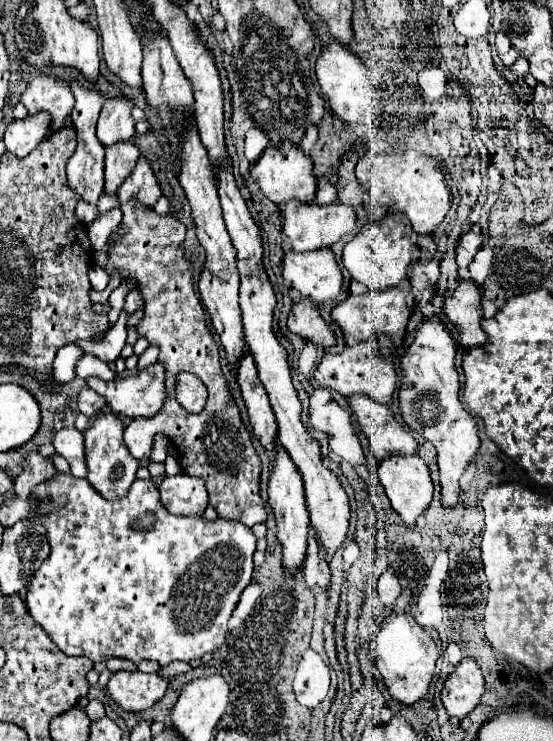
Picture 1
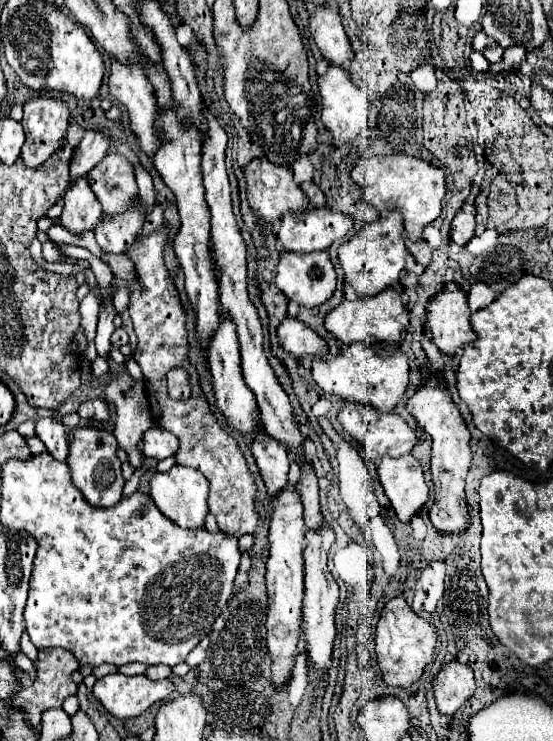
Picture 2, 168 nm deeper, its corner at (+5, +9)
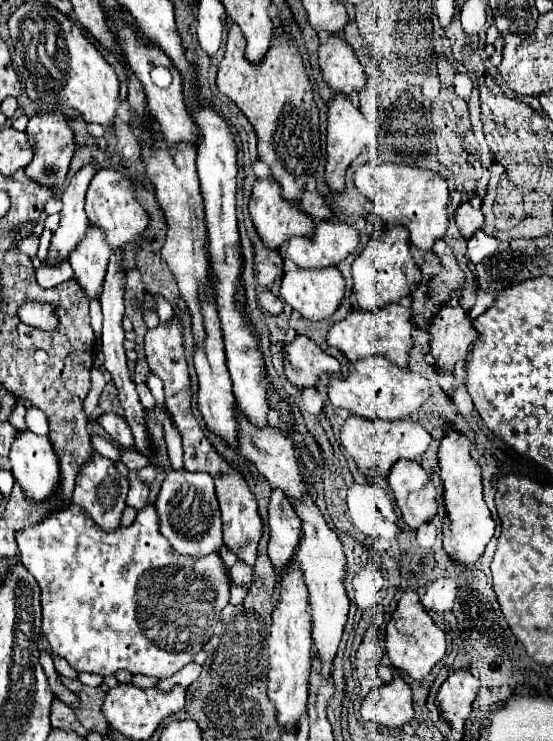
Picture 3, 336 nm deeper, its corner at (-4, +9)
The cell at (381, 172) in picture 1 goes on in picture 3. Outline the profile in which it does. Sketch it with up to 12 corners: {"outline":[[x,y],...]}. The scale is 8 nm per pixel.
{"outline":[[362,164],[354,184],[418,250],[448,228],[446,180],[424,168]]}

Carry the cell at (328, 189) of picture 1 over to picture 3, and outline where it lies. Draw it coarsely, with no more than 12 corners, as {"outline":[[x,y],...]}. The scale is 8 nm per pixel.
{"outline":[[304,190],[302,212],[314,222],[330,220],[330,208],[318,192]]}

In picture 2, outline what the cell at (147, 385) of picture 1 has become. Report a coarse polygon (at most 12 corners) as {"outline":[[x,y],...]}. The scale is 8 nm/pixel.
{"outline":[[129,374],[105,384],[115,406],[113,434],[133,468],[137,444],[155,422],[145,384]]}

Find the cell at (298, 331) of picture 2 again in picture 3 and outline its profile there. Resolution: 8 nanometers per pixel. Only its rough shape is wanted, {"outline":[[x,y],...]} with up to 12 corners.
{"outline":[[310,338],[284,348],[284,372],[300,390],[324,374],[340,374],[340,362]]}

